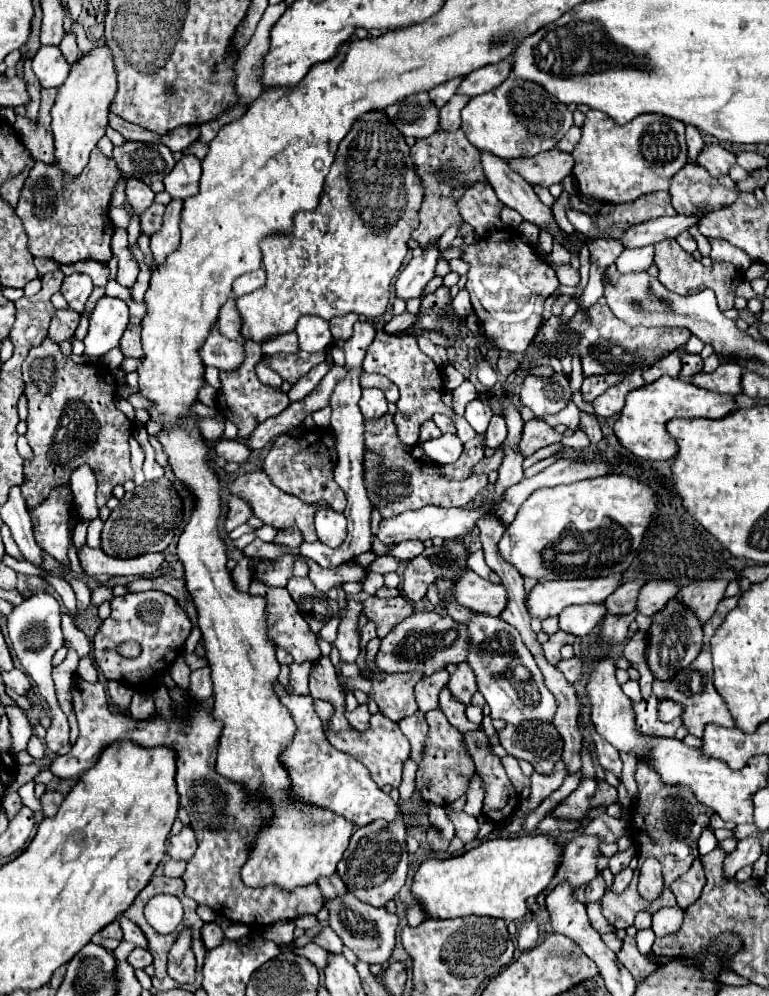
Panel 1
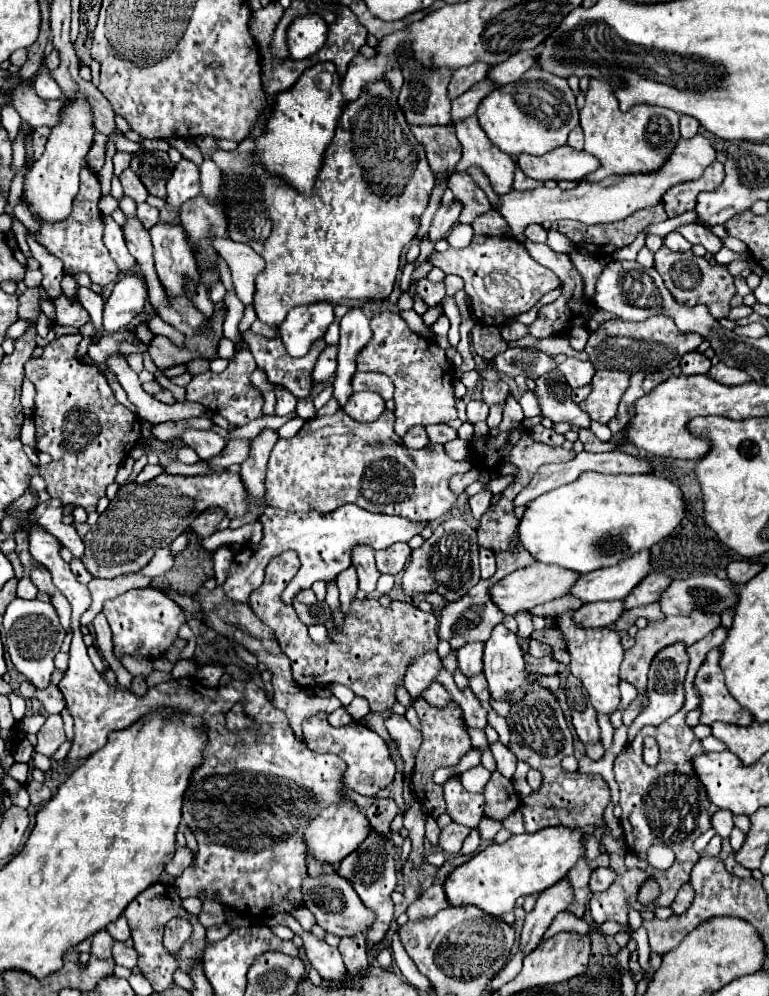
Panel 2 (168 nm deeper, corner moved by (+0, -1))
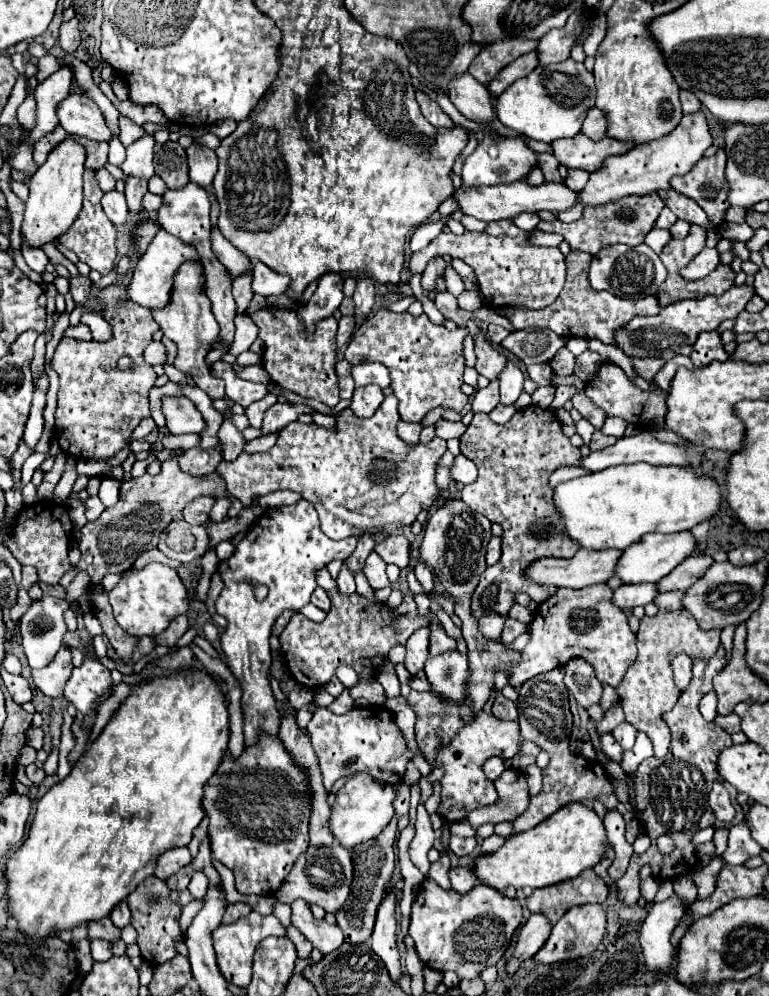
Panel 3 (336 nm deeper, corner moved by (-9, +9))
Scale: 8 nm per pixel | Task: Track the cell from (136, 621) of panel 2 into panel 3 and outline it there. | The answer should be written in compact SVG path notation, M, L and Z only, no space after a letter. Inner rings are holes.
M149 564L139 572L125 572L125 580L121 580L107 596L115 620L131 636L159 636L169 628L173 618L187 614L189 610L187 590L181 578L173 568L161 564Z

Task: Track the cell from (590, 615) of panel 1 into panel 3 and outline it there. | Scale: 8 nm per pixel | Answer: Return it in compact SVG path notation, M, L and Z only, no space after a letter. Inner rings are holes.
M623 584L613 592L613 604L621 610L633 610L653 602L657 596L657 584Z

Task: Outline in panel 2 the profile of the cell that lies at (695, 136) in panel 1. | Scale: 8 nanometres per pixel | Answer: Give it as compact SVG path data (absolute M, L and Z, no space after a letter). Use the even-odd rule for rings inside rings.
M680 116L680 134L682 134L684 138L696 136L698 126L700 126L700 124L696 122L696 118L692 118L692 116Z

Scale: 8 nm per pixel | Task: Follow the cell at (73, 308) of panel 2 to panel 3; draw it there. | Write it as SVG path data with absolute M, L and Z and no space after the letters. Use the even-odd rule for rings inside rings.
M79 276L79 278L71 278L71 296L75 300L75 304L85 304L91 296L91 278L89 276Z

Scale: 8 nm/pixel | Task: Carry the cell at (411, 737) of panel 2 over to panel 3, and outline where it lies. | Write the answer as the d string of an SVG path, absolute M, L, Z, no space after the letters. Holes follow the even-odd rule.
M355 592L353 600L335 600L323 622L313 622L301 612L295 612L281 632L279 642L291 676L307 688L325 684L339 666L351 666L361 682L375 682L379 668L387 662L389 650L405 644L415 630L431 626L433 616L433 612L421 616L413 596L405 596L399 608L381 608Z

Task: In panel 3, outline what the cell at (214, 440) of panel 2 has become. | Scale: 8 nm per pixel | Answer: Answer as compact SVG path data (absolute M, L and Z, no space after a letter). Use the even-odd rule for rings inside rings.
M165 396L163 414L167 418L167 428L171 434L189 434L189 432L201 434L207 426L201 412L185 396L179 396L179 398Z

